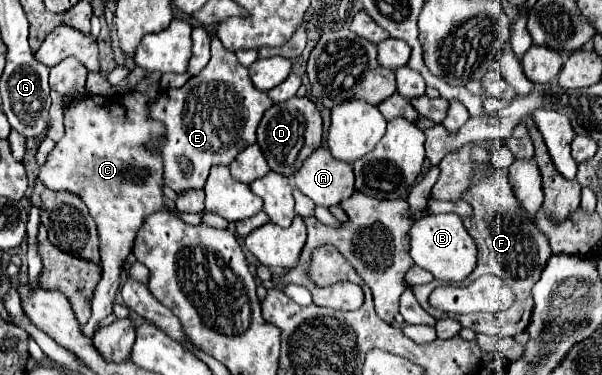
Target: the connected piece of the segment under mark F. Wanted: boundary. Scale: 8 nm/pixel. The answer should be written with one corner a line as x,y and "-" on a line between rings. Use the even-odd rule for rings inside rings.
475,166
475,172
481,182
473,182
461,200
471,204
473,214
465,220
467,232
473,236
477,244
477,268
469,278
481,276
481,274
495,274
501,278
507,278
507,284
511,290
515,290
515,302
509,310
499,314
469,314
461,316
463,328
471,328
475,332
483,332
489,336
515,336
517,332
523,332
531,320
531,308
533,308
533,296
531,288
541,276
541,270
545,268
545,262
553,256
549,238
537,230
535,220
521,210
521,204
517,202
513,188
507,178
507,170
483,166
481,170

